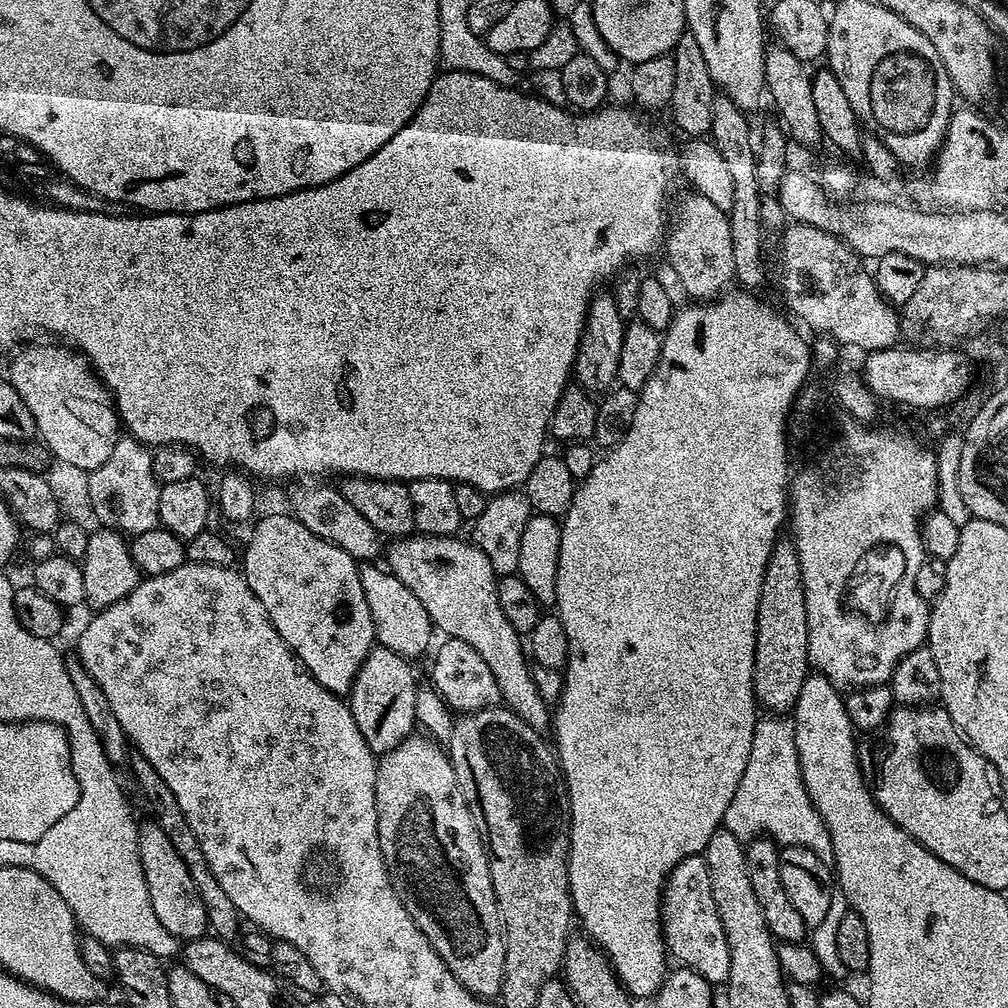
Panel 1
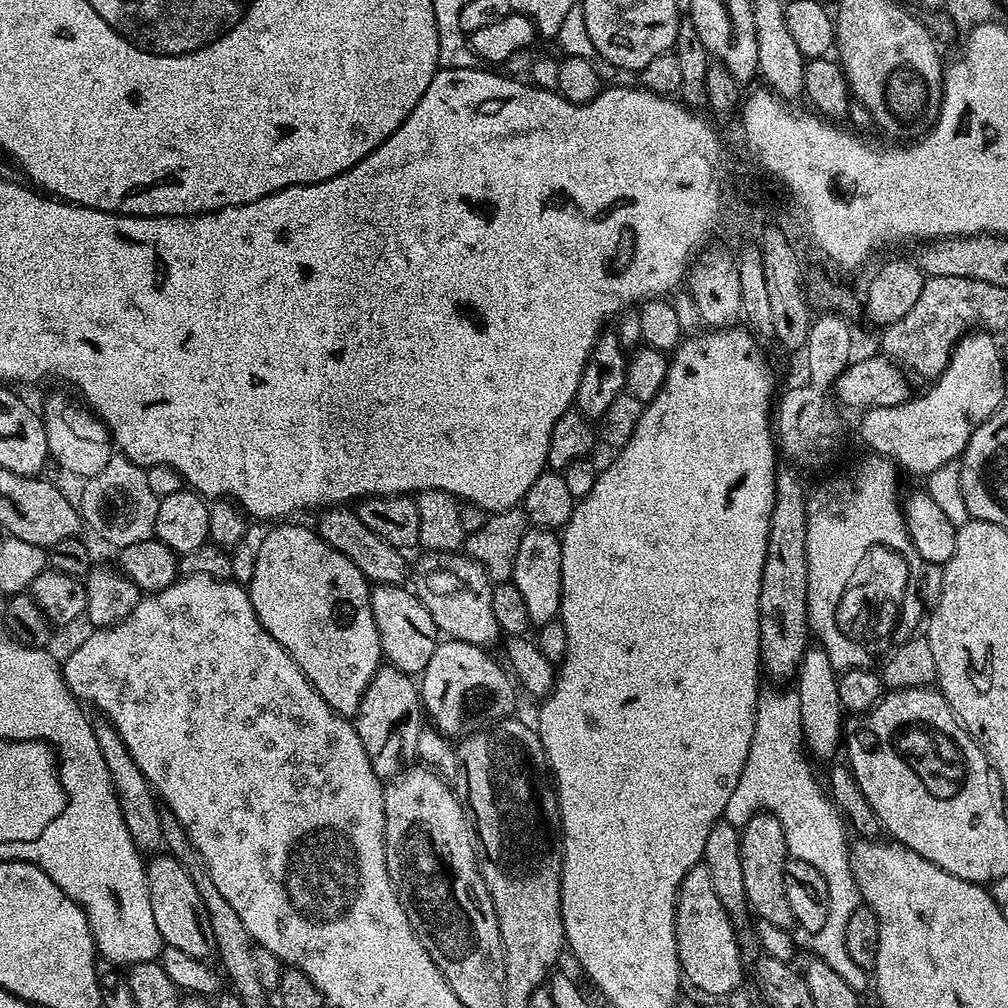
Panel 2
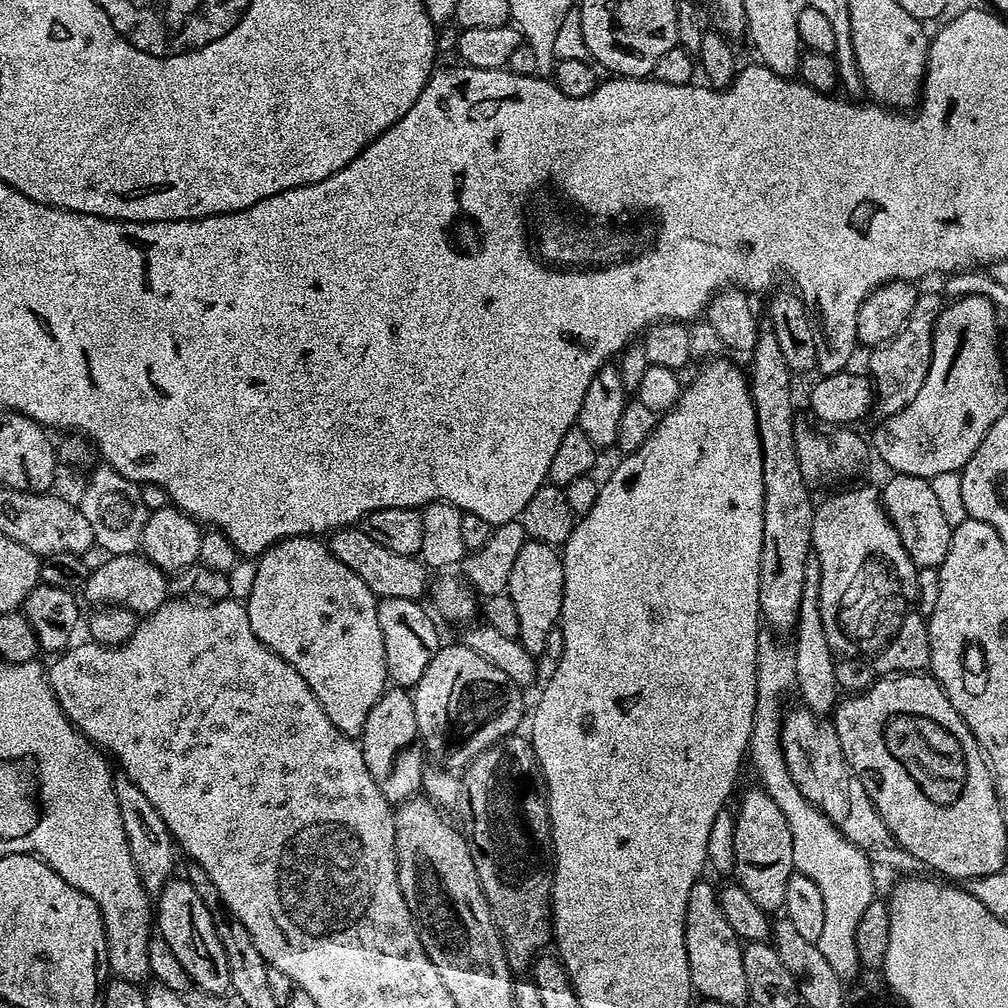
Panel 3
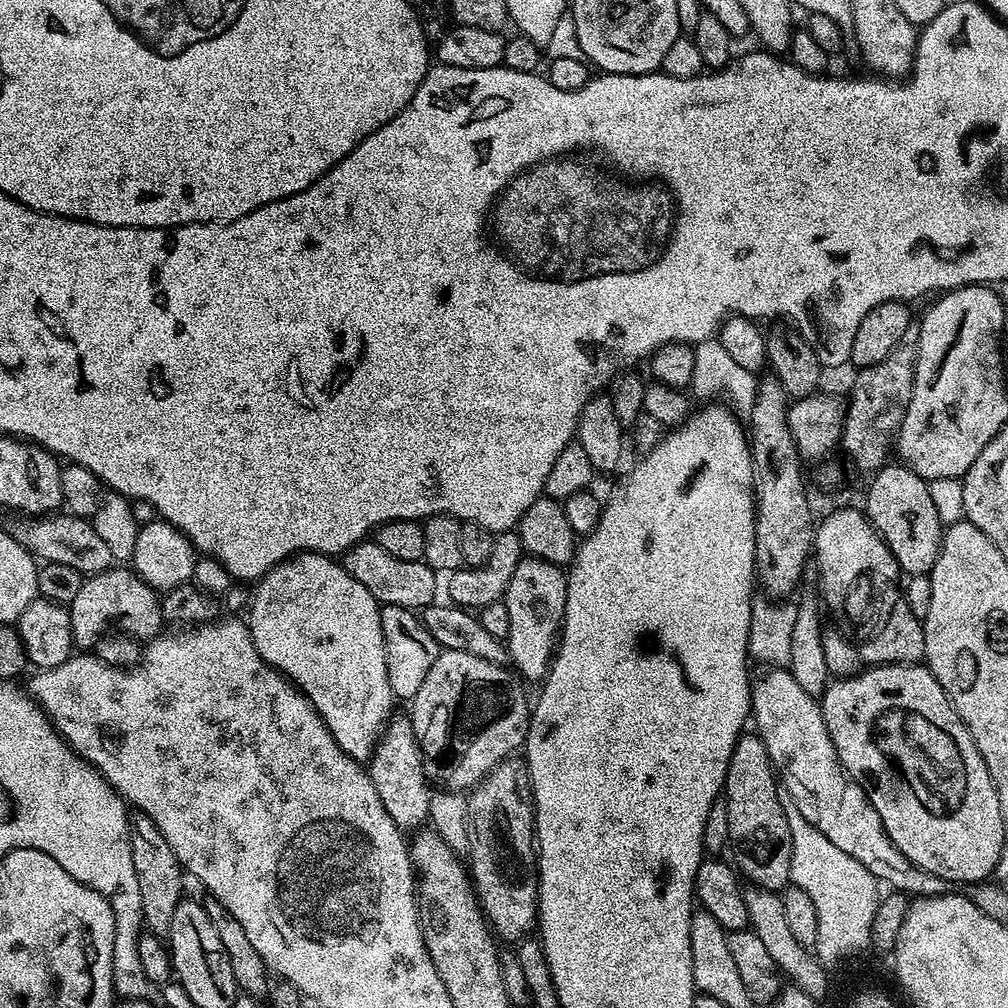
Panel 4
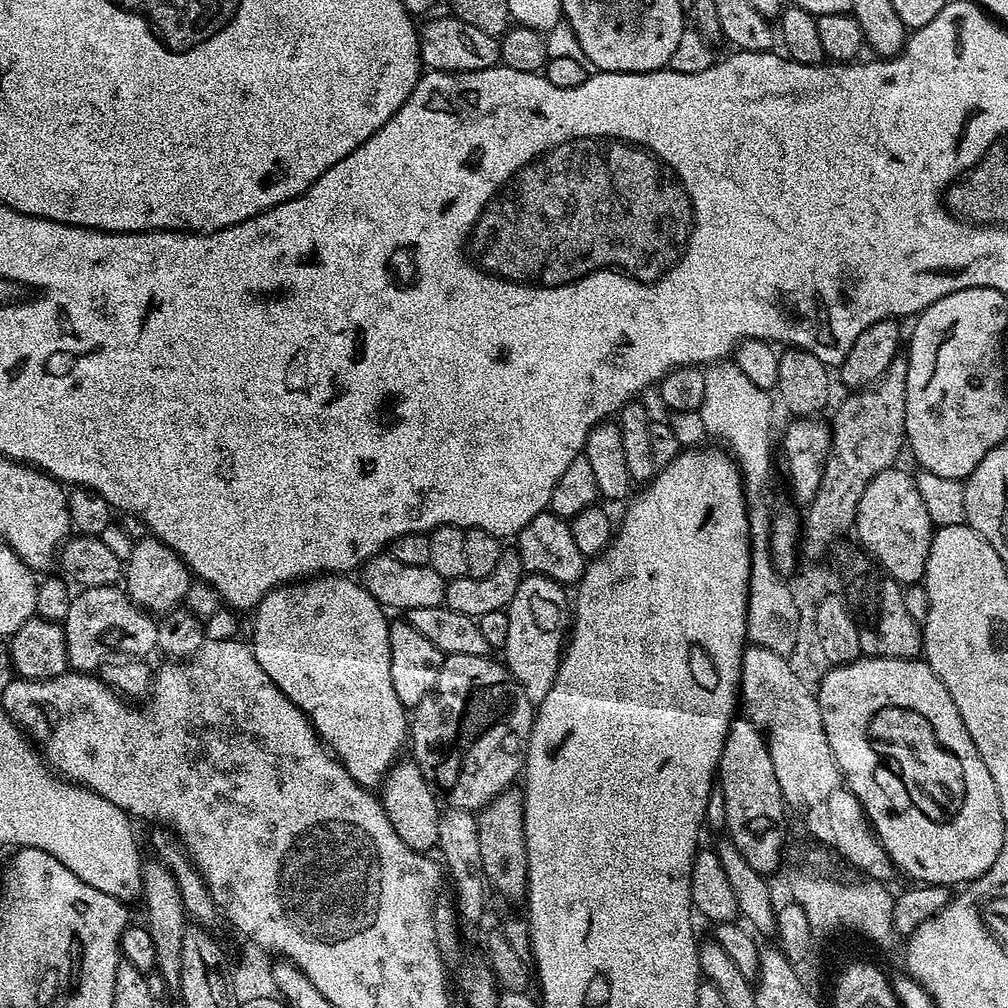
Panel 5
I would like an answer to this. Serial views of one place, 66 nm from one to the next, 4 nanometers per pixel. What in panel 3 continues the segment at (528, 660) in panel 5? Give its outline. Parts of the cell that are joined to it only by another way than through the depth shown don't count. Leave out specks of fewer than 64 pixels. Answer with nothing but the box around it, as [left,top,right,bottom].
[507,539,564,654]

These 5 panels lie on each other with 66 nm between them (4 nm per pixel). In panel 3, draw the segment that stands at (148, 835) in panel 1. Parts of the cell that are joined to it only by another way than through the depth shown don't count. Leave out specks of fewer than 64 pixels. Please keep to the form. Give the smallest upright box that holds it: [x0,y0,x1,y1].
[154,878,232,996]

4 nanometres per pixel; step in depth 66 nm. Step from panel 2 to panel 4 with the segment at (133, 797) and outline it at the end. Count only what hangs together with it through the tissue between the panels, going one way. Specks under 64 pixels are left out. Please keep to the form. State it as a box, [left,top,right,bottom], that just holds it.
[129,812,186,937]

